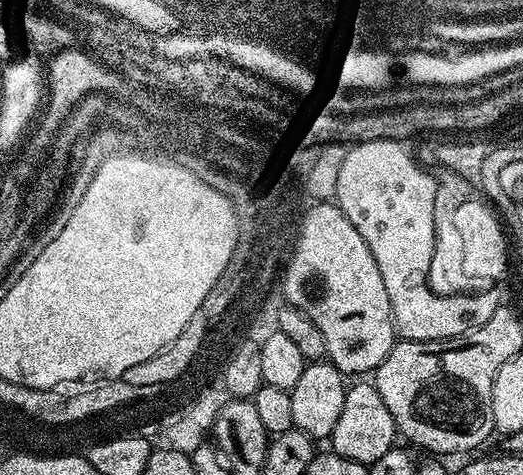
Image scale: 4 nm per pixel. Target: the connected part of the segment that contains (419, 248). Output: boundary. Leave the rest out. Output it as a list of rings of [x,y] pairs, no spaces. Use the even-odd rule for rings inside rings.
[[[359,141],[351,144],[347,148],[347,157],[340,165],[333,200],[352,227],[360,231],[364,243],[368,243],[368,251],[372,251],[372,259],[376,259],[376,267],[380,267],[380,279],[384,279],[384,291],[388,291],[397,336],[404,341],[446,341],[486,322],[496,307],[495,294],[487,291],[475,297],[456,299],[430,290],[427,262],[431,259],[434,207],[440,194],[437,183],[413,156],[410,158],[406,147],[401,141]]]

